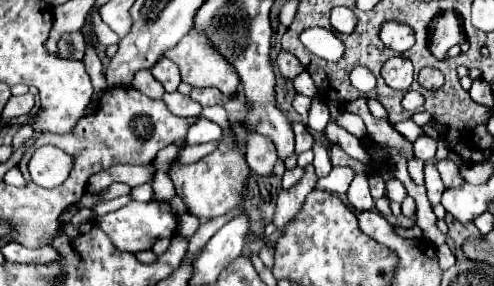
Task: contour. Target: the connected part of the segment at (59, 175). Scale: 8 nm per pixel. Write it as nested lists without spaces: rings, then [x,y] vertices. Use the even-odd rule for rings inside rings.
[[[52,145],[36,149],[28,165],[32,182],[42,188],[54,188],[62,184],[72,168],[72,158],[66,155]]]

